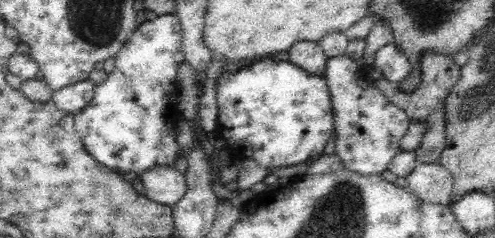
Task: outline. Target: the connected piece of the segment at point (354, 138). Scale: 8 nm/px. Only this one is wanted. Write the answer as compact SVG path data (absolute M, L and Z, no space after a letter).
M341 55L328 60L322 75L332 99L336 155L352 172L380 175L401 150L400 142L412 120L405 110L392 104L371 82L364 80L364 71L354 60Z

